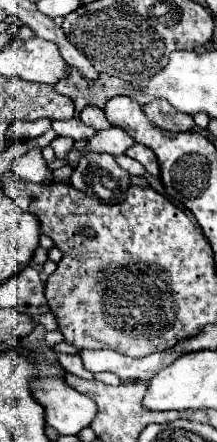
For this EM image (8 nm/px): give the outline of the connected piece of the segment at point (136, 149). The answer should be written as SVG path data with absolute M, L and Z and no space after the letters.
M140 143L132 145L132 147L126 151L126 155L132 157L132 159L136 159L136 161L140 161L150 175L156 175L156 177L158 177L160 167L158 167L156 155L154 155L154 151L150 151L146 145L140 145Z

